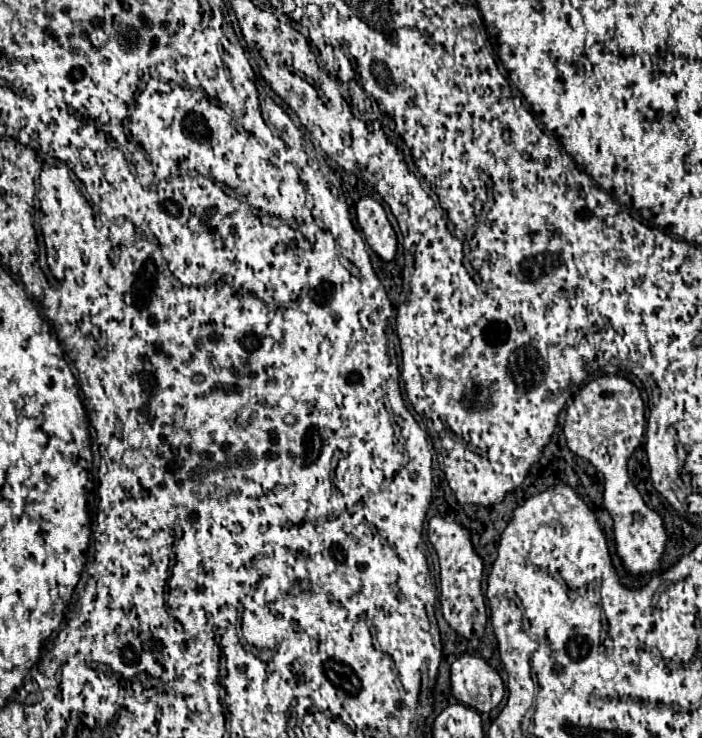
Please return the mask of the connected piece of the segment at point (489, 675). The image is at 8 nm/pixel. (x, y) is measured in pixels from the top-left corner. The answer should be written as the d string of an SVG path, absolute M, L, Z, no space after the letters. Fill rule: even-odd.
M463 655L451 665L451 689L457 701L489 713L503 699L503 679L483 659Z

